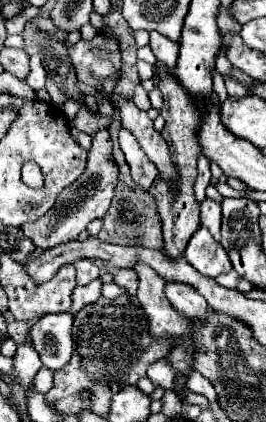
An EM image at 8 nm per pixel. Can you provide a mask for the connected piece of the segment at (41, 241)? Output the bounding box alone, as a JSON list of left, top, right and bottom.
[21,129,119,249]

